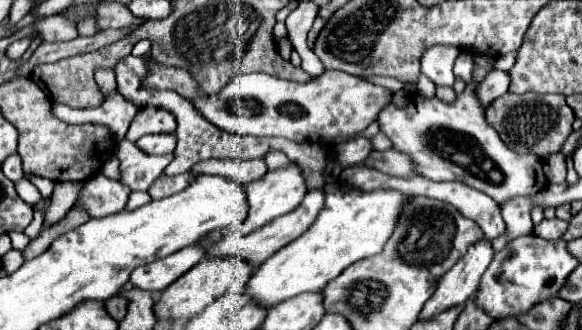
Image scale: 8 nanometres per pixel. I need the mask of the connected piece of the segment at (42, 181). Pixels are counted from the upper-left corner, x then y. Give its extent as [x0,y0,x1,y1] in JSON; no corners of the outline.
[28,174,55,198]

